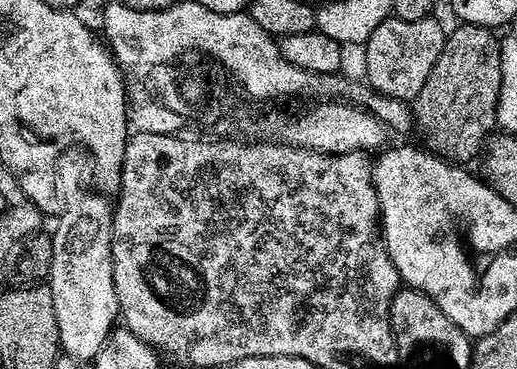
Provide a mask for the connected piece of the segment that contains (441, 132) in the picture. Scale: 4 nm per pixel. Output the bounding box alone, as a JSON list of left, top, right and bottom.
[411,24,501,164]

